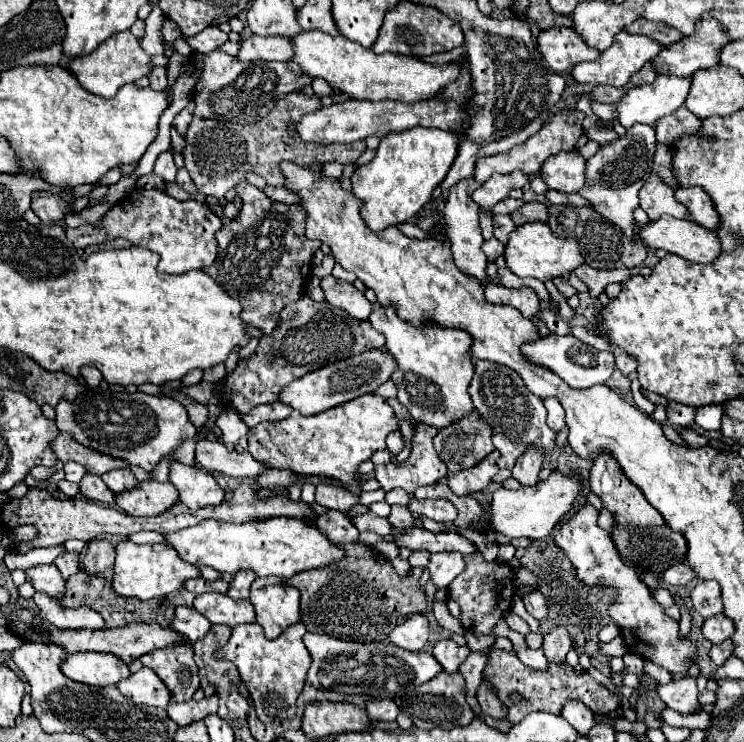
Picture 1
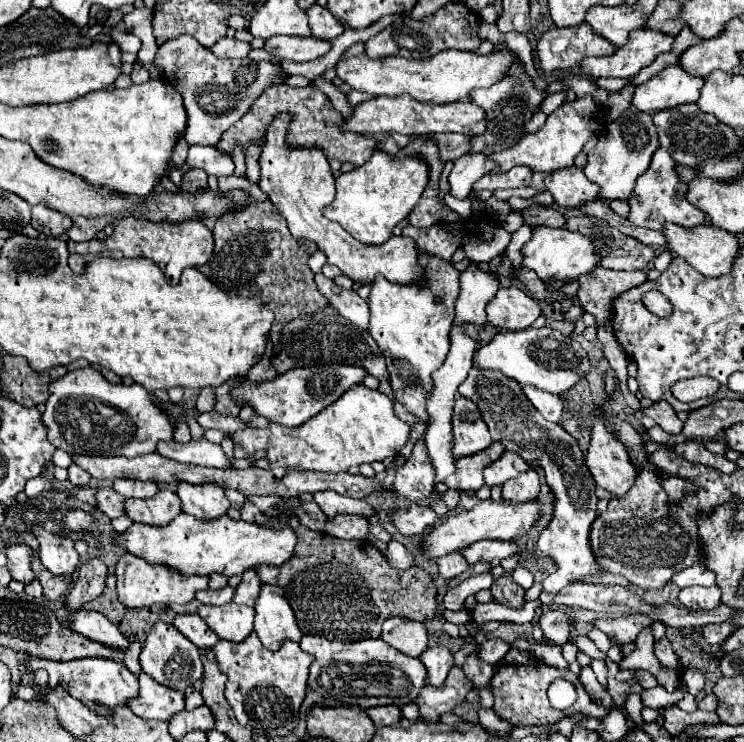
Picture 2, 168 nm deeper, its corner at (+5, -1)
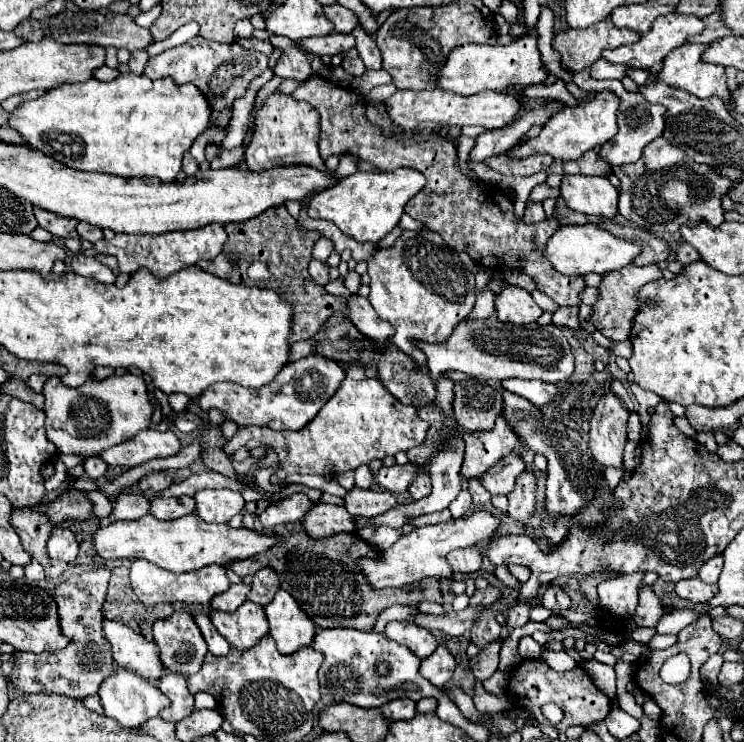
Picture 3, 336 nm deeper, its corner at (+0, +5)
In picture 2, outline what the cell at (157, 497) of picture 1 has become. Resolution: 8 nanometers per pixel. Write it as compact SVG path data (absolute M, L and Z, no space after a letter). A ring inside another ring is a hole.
M160 488L160 492L156 492L156 496L148 500L126 498L124 508L126 516L130 516L134 522L152 524L152 526L164 526L182 512L178 494L168 488Z

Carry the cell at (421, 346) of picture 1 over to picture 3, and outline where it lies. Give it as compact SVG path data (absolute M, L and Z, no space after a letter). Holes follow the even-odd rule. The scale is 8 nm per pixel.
M403 230L393 246L379 250L367 264L371 276L369 302L377 316L395 328L391 342L425 366L425 354L413 340L445 342L449 338L457 322L473 310L475 276L465 268L459 254L431 230Z

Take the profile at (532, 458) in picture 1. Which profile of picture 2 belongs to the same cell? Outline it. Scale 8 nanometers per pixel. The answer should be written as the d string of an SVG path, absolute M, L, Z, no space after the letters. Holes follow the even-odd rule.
M530 468L530 472L524 472L512 480L508 480L502 486L502 498L512 500L512 502L524 502L524 500L534 500L540 492L540 480L538 472Z

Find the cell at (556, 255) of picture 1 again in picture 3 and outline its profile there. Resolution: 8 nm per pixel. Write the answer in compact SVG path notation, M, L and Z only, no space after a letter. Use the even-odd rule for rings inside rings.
M597 224L583 226L561 226L547 242L545 258L553 264L553 268L565 276L585 276L591 272L605 274L613 270L621 270L631 264L633 258L641 254L641 246L637 242L627 242L623 238L613 236L611 232L599 228Z

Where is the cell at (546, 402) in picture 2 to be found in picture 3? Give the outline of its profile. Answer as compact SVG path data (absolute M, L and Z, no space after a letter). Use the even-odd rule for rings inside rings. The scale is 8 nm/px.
M507 378L501 382L505 390L533 402L535 406L545 406L557 400L557 392L565 392L567 386L555 386L541 380L523 380L523 378Z

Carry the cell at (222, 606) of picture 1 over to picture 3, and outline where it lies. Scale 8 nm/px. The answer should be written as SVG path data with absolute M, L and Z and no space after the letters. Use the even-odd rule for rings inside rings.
M249 600L235 612L211 610L209 618L219 630L219 634L241 652L253 648L263 636L269 634L269 624L263 606L257 606Z

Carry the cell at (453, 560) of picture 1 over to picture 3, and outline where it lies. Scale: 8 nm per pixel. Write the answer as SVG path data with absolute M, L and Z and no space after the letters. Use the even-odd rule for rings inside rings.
M471 546L471 548L463 548L463 550L453 550L447 558L449 566L453 568L453 572L463 572L463 574L473 574L481 570L481 550L479 546Z

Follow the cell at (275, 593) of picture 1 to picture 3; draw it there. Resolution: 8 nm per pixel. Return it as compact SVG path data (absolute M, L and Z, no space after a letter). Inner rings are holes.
M279 590L273 602L265 606L265 614L269 620L269 634L275 638L281 654L295 654L299 648L313 642L313 620L297 606L289 592Z

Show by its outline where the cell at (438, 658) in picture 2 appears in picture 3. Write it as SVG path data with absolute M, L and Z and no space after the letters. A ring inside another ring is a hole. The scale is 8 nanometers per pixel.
M439 646L429 658L421 660L419 668L421 676L427 678L437 688L443 688L451 680L453 670L455 670L455 658L445 646Z

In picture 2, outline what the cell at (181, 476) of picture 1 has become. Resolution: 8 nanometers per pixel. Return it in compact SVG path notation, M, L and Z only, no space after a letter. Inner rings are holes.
M180 482L176 492L182 500L182 512L194 518L218 518L230 508L230 500L224 496L224 490L214 484L196 486Z

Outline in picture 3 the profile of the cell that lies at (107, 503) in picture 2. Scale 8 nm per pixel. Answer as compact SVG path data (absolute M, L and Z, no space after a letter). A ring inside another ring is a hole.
M125 494L113 504L113 518L115 520L139 520L149 514L149 500L143 496Z

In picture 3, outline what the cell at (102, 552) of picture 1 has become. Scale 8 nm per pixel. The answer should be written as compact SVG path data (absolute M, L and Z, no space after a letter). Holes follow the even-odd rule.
M107 568L83 572L71 576L55 586L55 602L59 612L61 634L71 638L69 646L55 654L33 654L33 652L15 652L11 660L3 662L3 674L7 682L15 686L21 694L61 694L75 700L97 694L101 682L109 678L115 670L111 646L103 638L103 604L107 596L111 572Z

